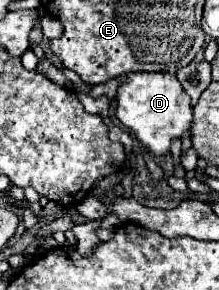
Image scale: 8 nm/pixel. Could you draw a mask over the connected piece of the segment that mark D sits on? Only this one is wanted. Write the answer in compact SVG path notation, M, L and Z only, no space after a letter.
M128 72L126 80L120 82L116 90L116 118L130 128L130 132L148 148L148 152L154 156L164 156L170 150L172 140L190 130L190 96L170 72Z

